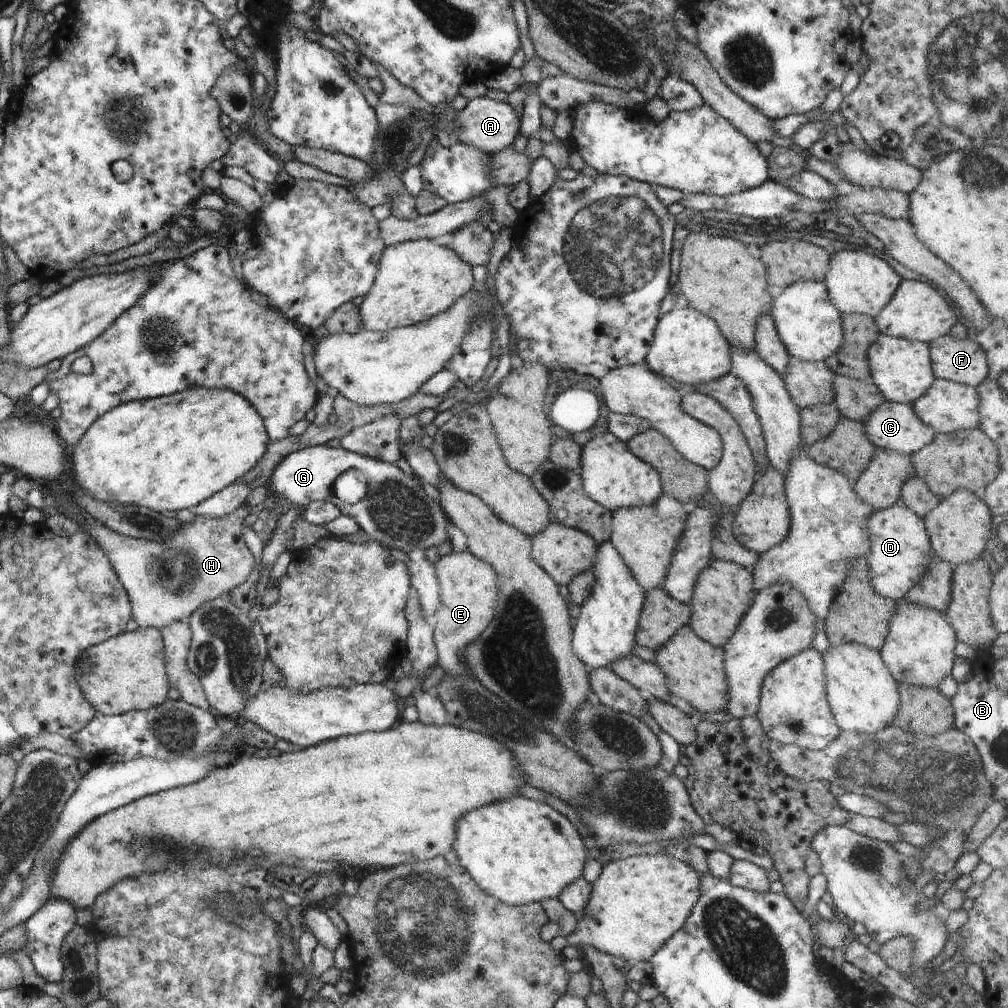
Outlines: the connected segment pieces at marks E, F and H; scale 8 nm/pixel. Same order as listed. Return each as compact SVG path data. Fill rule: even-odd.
M467 549L438 557L432 564L440 586L440 608L432 626L438 664L452 676L466 676L468 672L462 660L462 650L473 644L496 614L497 574L488 562L476 558Z
M940 336L928 344L935 378L977 387L988 376L988 361L984 349L972 339Z
M242 505L224 518L197 516L194 522L180 526L166 546L154 540L124 536L89 518L84 529L102 544L102 550L110 558L118 580L133 602L134 620L139 628L162 629L172 622L187 620L202 604L228 596L252 574L256 560L242 538L244 514Z

